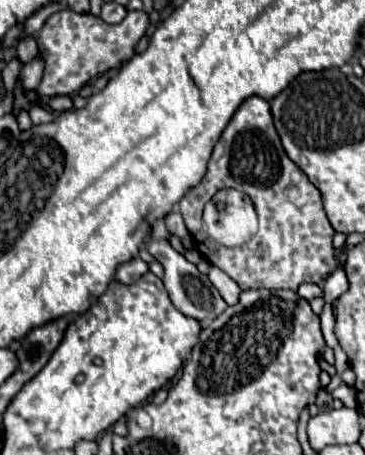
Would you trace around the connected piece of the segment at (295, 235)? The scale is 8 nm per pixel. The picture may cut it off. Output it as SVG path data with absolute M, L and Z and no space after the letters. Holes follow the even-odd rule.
M259 96L247 98L233 114L231 122L223 130L215 144L213 156L203 180L189 188L179 202L179 210L185 218L185 226L195 240L197 250L227 276L231 276L241 290L247 288L289 288L297 290L303 282L321 282L335 268L333 234L325 210L321 206L319 190L301 174L297 184L291 184L291 174L299 168L285 154L279 134L271 118L271 106ZM221 188L243 190L259 216L259 248L225 248L213 242L203 230L203 206Z

